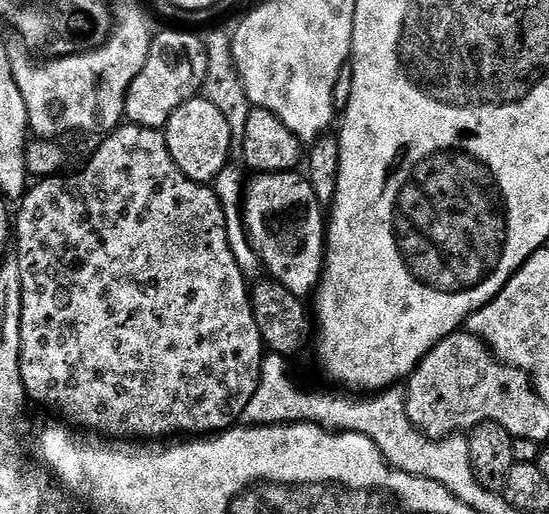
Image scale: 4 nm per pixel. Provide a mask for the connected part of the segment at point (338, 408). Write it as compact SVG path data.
M265 355L263 364L260 365L260 381L258 390L254 390L254 398L246 406L243 419L252 426L267 426L270 424L317 424L319 428L339 430L342 432L357 432L374 442L390 449L402 448L400 456L404 456L404 464L412 460L410 453L416 447L416 438L421 435L412 425L406 424L396 428L395 421L407 423L408 412L404 408L405 389L400 386L385 388L379 394L368 394L363 398L353 398L348 394L336 392L307 392L296 385L294 377L288 373L288 364L280 356Z

